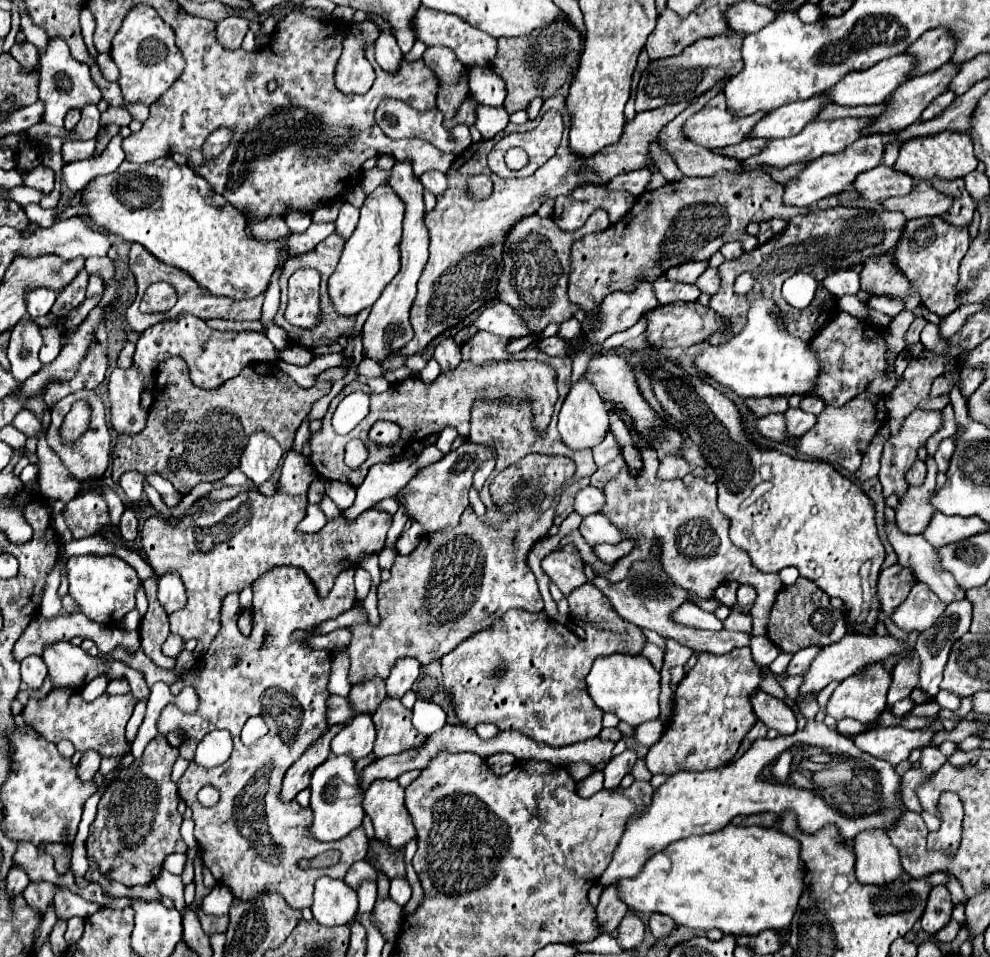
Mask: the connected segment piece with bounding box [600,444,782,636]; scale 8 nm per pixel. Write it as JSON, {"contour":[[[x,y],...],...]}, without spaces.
{"contour":[[[634,444],[636,450],[640,450],[642,470],[638,474],[632,474],[628,464],[622,466],[622,470],[604,484],[602,492],[606,496],[606,504],[602,506],[600,514],[604,514],[624,536],[624,540],[634,540],[636,547],[612,566],[612,570],[604,572],[604,578],[610,582],[624,580],[624,574],[628,572],[628,566],[635,561],[645,560],[652,549],[652,538],[662,540],[662,566],[666,574],[676,580],[678,586],[692,590],[700,598],[712,598],[714,590],[720,584],[726,584],[730,578],[738,580],[740,584],[750,584],[756,588],[758,598],[751,608],[752,635],[766,634],[766,622],[768,622],[768,610],[772,608],[772,602],[782,586],[782,580],[778,574],[764,574],[754,568],[750,562],[746,550],[734,546],[728,538],[730,520],[722,516],[722,512],[716,506],[718,488],[716,484],[706,482],[704,478],[694,478],[690,486],[684,486],[682,480],[672,482],[660,482],[656,478],[656,466],[658,466],[658,454],[652,448],[640,448]]]}

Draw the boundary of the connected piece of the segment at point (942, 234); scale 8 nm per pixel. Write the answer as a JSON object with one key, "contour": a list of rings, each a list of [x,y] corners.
{"contour":[[[940,216],[906,220],[904,232],[892,252],[896,268],[910,282],[910,292],[920,296],[920,304],[940,318],[952,314],[958,308],[958,296],[954,292],[958,278],[958,264],[970,246],[968,228],[954,228]]]}

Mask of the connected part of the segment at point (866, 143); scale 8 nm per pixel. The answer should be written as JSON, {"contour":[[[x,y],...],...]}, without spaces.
{"contour":[[[872,134],[866,138],[858,138],[856,142],[848,144],[842,152],[836,154],[822,154],[820,158],[808,162],[798,176],[790,178],[784,184],[784,204],[786,206],[814,206],[818,200],[832,196],[832,194],[840,194],[844,190],[848,190],[856,178],[856,174],[866,172],[870,168],[874,168],[876,164],[882,162],[884,156],[884,140],[880,134]]]}

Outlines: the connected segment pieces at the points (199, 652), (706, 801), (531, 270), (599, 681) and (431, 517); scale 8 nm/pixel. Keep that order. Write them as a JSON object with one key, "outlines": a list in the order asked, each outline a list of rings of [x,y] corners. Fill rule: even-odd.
{"outlines":[[[[292,448],[286,452],[280,490],[274,496],[248,492],[218,504],[204,502],[200,512],[182,518],[176,526],[158,516],[144,522],[142,546],[150,566],[158,574],[164,574],[164,570],[176,570],[186,586],[188,602],[182,610],[168,616],[169,627],[170,632],[182,634],[185,642],[190,638],[198,640],[194,652],[196,658],[204,656],[204,650],[208,650],[220,630],[220,604],[226,594],[252,586],[262,574],[276,566],[296,566],[310,576],[323,598],[332,588],[336,574],[352,566],[350,560],[358,560],[360,552],[380,552],[384,548],[392,516],[376,508],[362,512],[350,524],[340,516],[328,522],[318,534],[296,532],[300,518],[306,514],[306,490],[310,480],[310,460]]],[[[812,720],[794,736],[756,740],[740,760],[724,768],[672,774],[656,788],[650,806],[628,818],[614,858],[600,882],[610,886],[620,878],[632,878],[640,874],[640,866],[648,858],[664,850],[670,842],[692,834],[710,834],[730,824],[734,816],[760,812],[782,814],[784,810],[792,810],[798,814],[798,824],[804,832],[816,832],[832,822],[838,826],[840,836],[852,844],[860,830],[886,828],[896,822],[902,814],[902,804],[896,796],[898,786],[900,776],[892,764],[858,750],[850,738],[830,730],[824,722]],[[786,750],[792,754],[792,764],[788,778],[780,780],[772,770]]],[[[596,210],[590,214],[586,224],[574,232],[560,230],[554,220],[550,218],[524,218],[520,220],[506,236],[504,244],[504,274],[500,280],[500,300],[510,304],[518,314],[524,316],[524,320],[532,326],[532,330],[540,332],[548,324],[560,324],[578,310],[568,296],[568,274],[570,274],[570,246],[586,236],[588,232],[600,232],[610,226],[608,212]]],[[[630,654],[598,656],[586,676],[586,690],[598,708],[616,714],[622,722],[628,722],[630,726],[640,726],[660,716],[658,706],[660,674],[644,656],[630,656]]],[[[474,442],[462,444],[458,450],[448,452],[440,462],[422,468],[398,494],[396,500],[404,504],[404,512],[414,518],[426,532],[440,530],[446,526],[454,526],[460,520],[460,514],[466,510],[468,502],[468,490],[472,488],[472,476],[478,468],[478,464],[496,458],[492,450],[486,446],[476,446]]]]}

